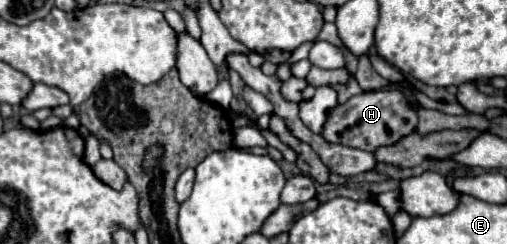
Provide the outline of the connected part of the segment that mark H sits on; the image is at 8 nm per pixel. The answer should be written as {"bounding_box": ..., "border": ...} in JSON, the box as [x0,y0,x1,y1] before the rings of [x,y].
{"bounding_box":[322,89,418,151],"border":[[[402,89],[364,91],[360,95],[350,97],[344,105],[338,105],[330,113],[322,137],[328,143],[340,143],[362,151],[376,151],[384,145],[394,145],[402,137],[414,133],[416,125],[418,125],[418,113]]]}

